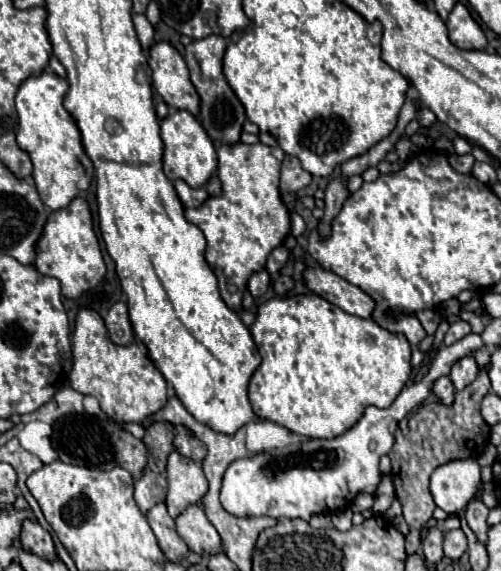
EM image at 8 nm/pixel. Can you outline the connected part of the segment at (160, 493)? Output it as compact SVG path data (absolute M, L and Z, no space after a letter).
M145 469L139 479L135 479L135 501L143 513L155 503L161 503L167 495L167 483L165 477L159 473L153 473L151 469Z

